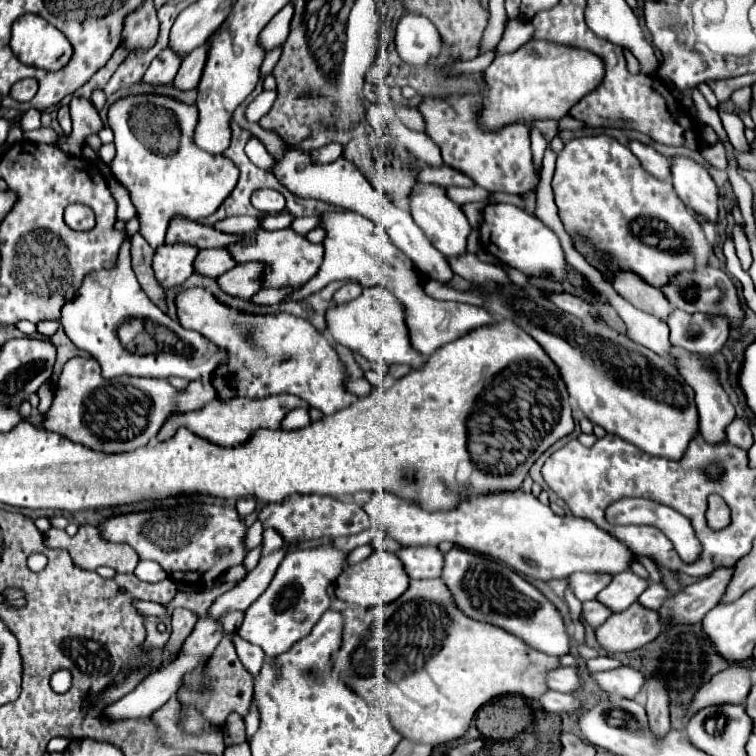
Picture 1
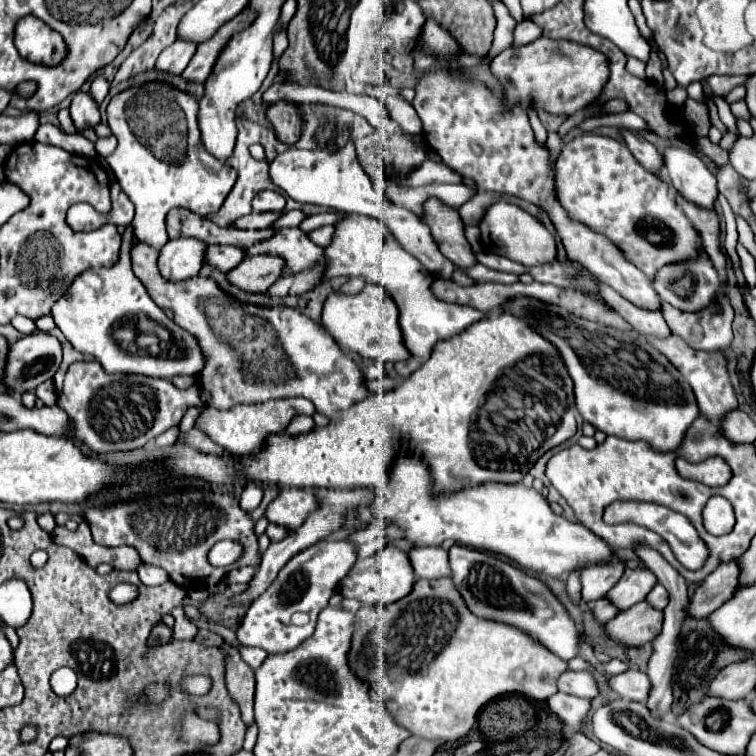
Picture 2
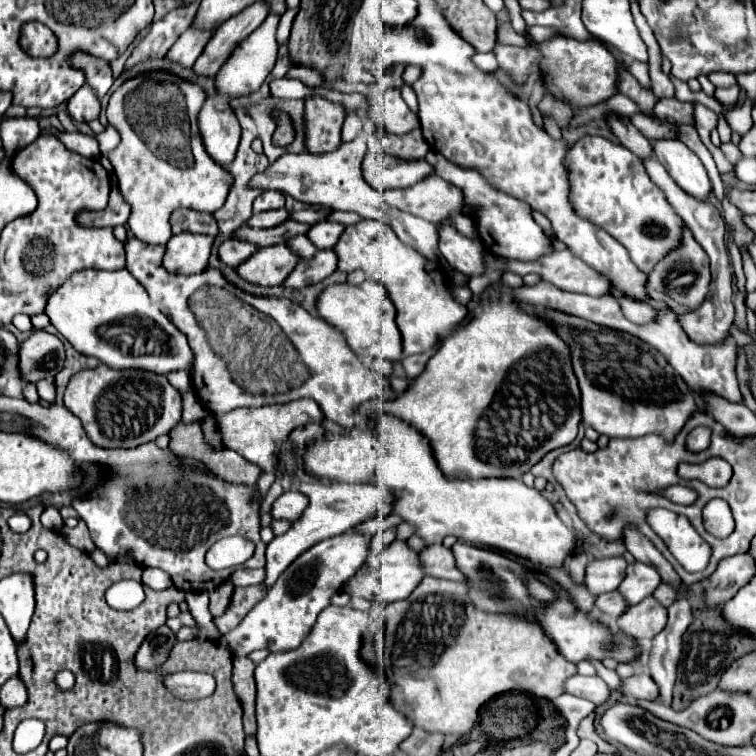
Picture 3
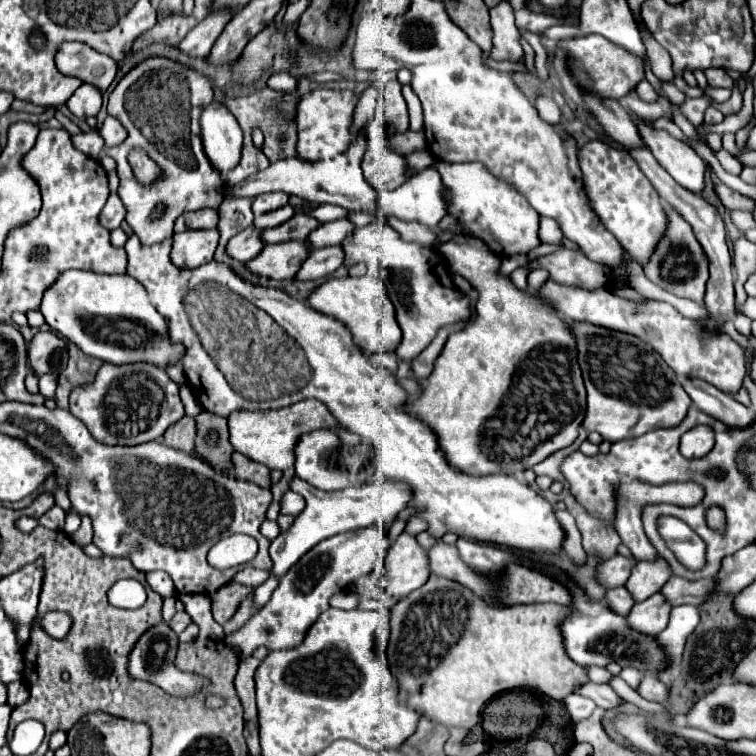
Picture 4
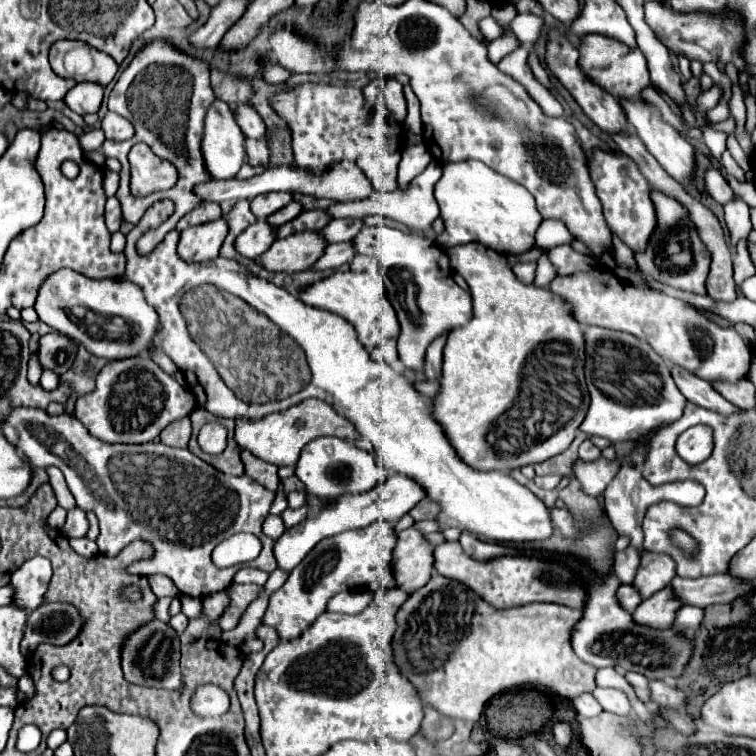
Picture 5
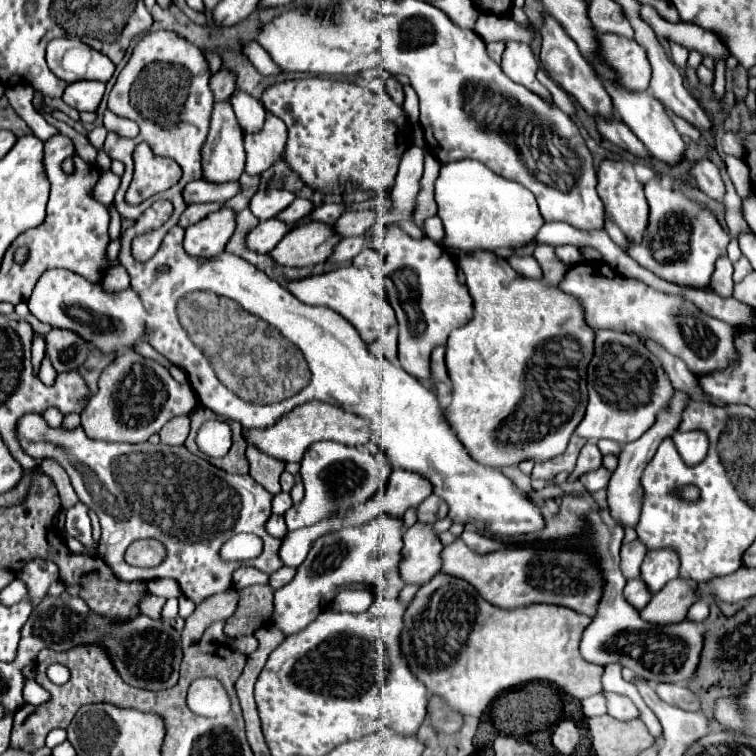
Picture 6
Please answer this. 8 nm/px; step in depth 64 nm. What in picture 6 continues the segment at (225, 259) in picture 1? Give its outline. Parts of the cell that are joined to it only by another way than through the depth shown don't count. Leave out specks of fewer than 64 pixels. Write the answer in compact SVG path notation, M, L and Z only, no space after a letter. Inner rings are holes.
M272 218L266 222L260 222L256 228L250 230L250 236L246 236L246 248L258 254L268 254L280 240L282 236L290 230L288 224Z

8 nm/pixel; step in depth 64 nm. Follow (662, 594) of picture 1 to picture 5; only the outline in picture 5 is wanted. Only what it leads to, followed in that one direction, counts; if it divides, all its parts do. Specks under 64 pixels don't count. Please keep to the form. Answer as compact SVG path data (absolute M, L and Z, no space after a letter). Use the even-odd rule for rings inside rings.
M716 574L708 578L696 578L696 580L676 576L670 582L670 586L672 586L674 596L682 604L706 608L708 604L732 602L734 598L744 596L754 586L754 582L740 582L740 580L730 578L728 574Z

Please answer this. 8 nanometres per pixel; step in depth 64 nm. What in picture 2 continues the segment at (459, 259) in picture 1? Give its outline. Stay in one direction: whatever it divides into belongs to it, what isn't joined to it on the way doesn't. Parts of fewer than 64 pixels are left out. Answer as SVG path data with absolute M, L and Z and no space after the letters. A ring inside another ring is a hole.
M476 262L474 266L464 270L466 276L470 276L476 284L484 284L484 282L498 282L498 284L514 284L518 282L516 274L506 274L506 272L498 272L498 270L490 270L486 266L482 266L480 262Z

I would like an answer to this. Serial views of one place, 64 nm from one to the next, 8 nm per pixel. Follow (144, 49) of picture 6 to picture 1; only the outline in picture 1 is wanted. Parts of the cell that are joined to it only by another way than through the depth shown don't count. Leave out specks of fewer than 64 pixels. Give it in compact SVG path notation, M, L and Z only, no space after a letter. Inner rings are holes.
M130 96L108 110L114 132L116 156L110 168L118 182L128 188L140 218L140 232L152 248L164 244L174 216L200 220L214 214L238 182L238 168L226 156L214 156L194 146L192 134L198 122L194 106L164 96Z

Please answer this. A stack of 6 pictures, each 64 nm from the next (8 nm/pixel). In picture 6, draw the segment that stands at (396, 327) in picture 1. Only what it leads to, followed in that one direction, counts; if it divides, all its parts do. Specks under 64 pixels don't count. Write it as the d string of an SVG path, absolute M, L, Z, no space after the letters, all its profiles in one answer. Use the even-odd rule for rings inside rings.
M338 268L320 276L310 276L298 282L290 282L288 290L304 304L312 306L328 306L330 310L344 316L360 334L366 344L372 344L380 334L388 332L396 326L394 310L386 298L386 290L382 286L382 278L374 276L370 268Z

